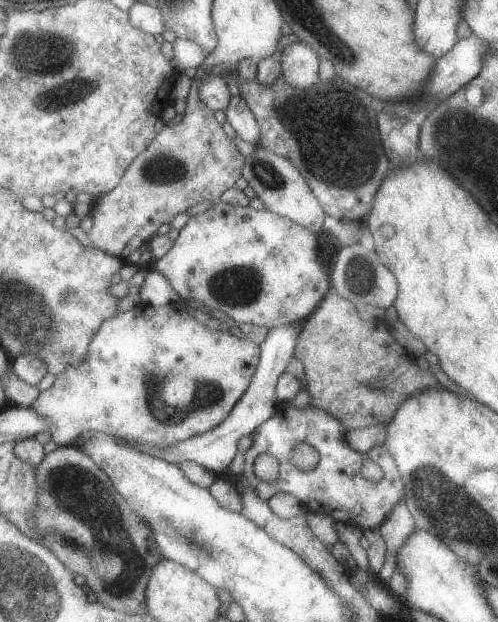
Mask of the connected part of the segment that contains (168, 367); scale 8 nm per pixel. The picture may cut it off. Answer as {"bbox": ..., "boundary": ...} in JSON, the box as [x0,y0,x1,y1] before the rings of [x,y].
{"bbox":[31,304,262,447],"boundary":[[[142,304],[108,319],[94,337],[86,360],[70,365],[31,407],[51,421],[52,438],[58,446],[76,445],[87,431],[104,430],[142,445],[176,447],[214,430],[233,414],[253,385],[262,353],[262,345],[252,339],[208,328],[204,317],[183,304]]]}

